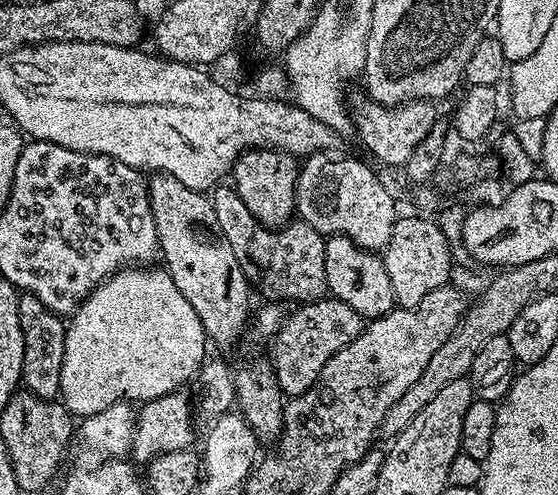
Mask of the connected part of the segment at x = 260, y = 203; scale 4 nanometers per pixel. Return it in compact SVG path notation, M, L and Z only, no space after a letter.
M248 150L239 155L234 163L232 185L240 200L244 200L244 208L252 212L261 226L281 228L296 214L299 169L295 155L286 154L283 150Z

